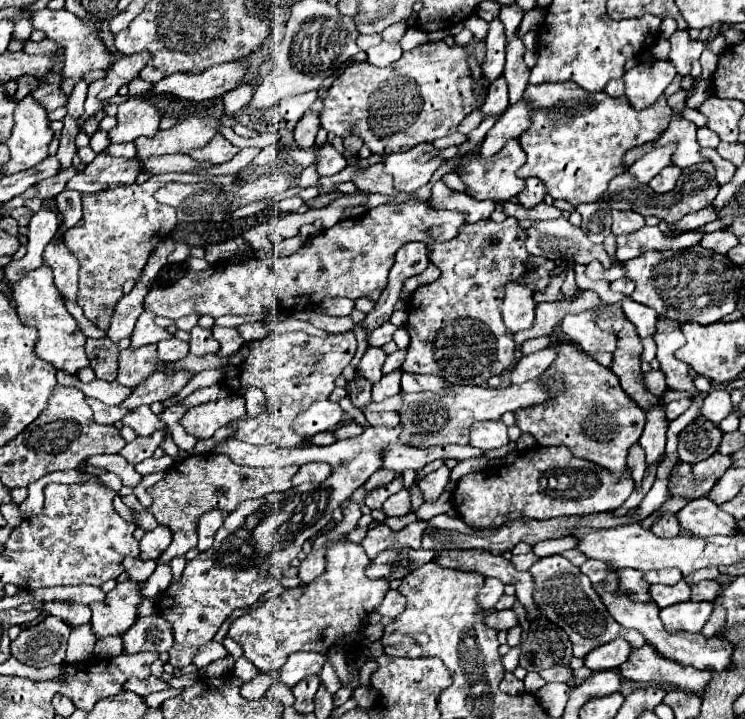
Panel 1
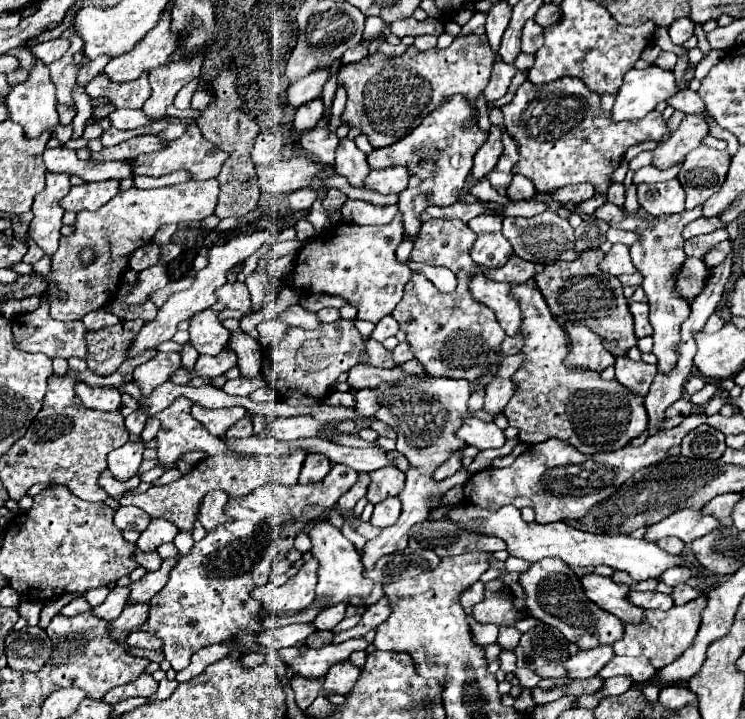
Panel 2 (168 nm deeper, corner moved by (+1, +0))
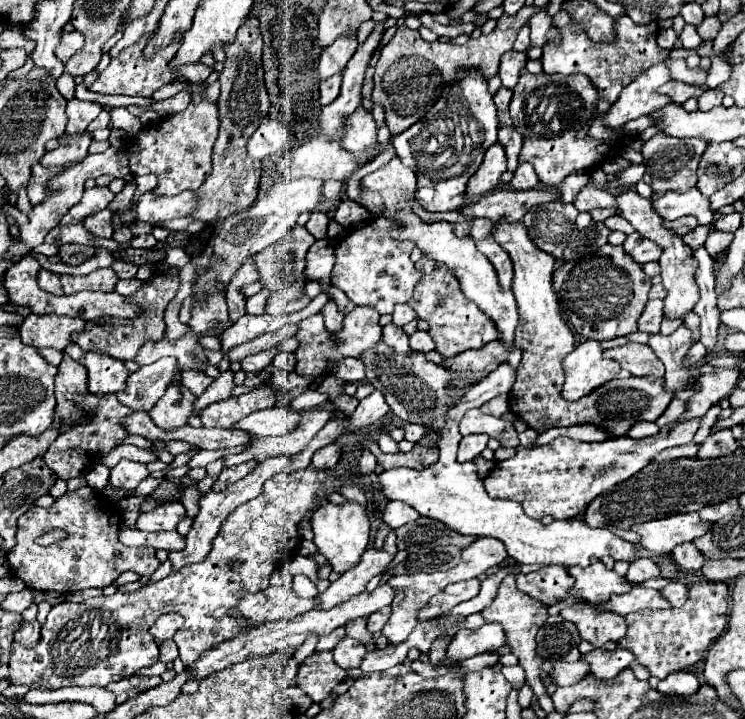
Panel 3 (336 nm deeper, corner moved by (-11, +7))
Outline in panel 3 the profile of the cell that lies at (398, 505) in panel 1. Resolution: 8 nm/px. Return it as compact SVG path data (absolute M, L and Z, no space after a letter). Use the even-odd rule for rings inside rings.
M388 501L386 509L384 509L384 523L392 529L398 529L410 521L416 521L420 515L416 513L416 509L412 509L410 505L404 505L402 501Z

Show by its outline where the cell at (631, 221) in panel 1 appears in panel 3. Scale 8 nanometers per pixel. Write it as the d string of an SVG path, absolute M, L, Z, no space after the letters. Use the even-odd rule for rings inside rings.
M588 183L576 197L574 207L578 211L590 211L594 207L616 207L616 197L602 187L596 187L594 183Z

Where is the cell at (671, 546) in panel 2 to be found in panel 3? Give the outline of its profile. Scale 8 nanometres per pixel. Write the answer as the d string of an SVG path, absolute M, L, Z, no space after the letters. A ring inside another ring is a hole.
M692 543L676 545L676 549L672 551L672 559L682 569L694 569L694 571L700 571L700 567L704 563L704 555Z

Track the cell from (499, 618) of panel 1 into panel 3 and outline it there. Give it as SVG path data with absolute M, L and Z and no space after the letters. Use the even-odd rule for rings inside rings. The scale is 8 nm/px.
M484 623L480 629L460 629L448 647L448 663L464 661L500 647L504 647L504 629L496 623Z

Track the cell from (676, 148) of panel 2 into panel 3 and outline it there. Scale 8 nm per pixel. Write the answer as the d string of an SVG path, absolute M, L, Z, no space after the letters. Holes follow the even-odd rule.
M706 89L704 95L698 99L698 109L714 109L714 107L718 107L718 105L722 105L722 97L724 97L722 91Z

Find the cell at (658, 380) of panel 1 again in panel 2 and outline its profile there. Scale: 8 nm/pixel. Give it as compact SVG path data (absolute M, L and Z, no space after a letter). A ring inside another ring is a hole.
M618 356L614 368L616 368L616 380L620 384L624 384L626 388L630 388L636 394L642 394L642 396L648 394L648 388L656 376L654 364L646 364L642 360L634 362L626 356Z

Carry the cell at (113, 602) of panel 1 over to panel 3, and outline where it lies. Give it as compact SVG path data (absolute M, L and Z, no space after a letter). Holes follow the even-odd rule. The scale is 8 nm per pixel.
M334 417L332 421L328 421L328 423L324 425L324 429L320 431L320 435L316 435L314 441L312 441L312 445L308 445L302 453L298 453L298 455L294 455L294 457L272 457L270 461L260 463L260 465L258 465L252 473L248 473L244 479L240 479L240 481L228 485L226 491L220 491L220 493L212 491L212 493L208 493L208 495L202 495L202 499L200 499L200 513L198 513L198 517L194 519L192 529L190 529L188 535L184 537L184 539L186 539L186 547L184 547L184 551L172 551L172 553L170 553L172 571L178 573L180 567L186 567L186 565L192 565L192 563L200 563L200 561L204 561L204 557L210 553L212 539L214 539L216 533L220 531L222 521L224 521L224 519L226 519L226 517L228 517L228 515L230 515L240 503L244 503L244 501L254 499L256 495L260 495L264 483L266 483L270 477L274 477L276 473L294 473L294 471L298 471L298 469L306 469L306 467L310 465L310 459L312 459L314 451L320 449L320 447L324 447L324 445L328 445L328 443L332 443L332 441L342 433L342 429L344 429L344 427L342 427L342 419L340 419L340 417Z

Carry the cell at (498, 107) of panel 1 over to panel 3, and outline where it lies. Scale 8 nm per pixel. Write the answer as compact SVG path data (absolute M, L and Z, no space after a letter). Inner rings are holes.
M508 51L504 53L504 57L500 59L500 79L502 79L502 85L508 87L508 89L514 89L514 85L518 83L518 73L520 69L526 67L526 53L516 53L516 51Z

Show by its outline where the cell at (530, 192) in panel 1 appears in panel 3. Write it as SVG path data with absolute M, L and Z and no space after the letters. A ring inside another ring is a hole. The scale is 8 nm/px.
M520 163L514 173L514 179L510 181L510 187L516 191L526 191L526 189L534 189L538 185L540 185L540 179L536 177L536 171L532 169L532 165Z

